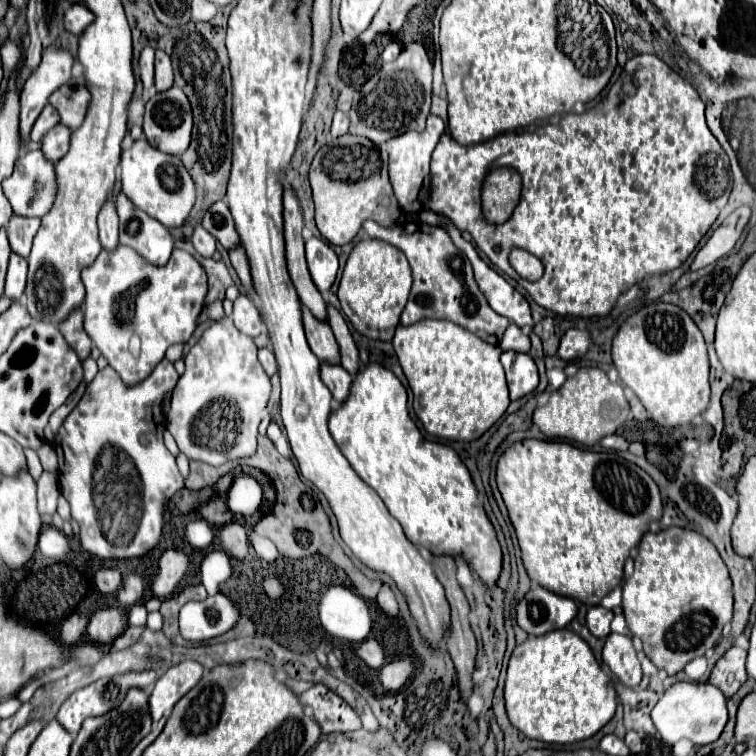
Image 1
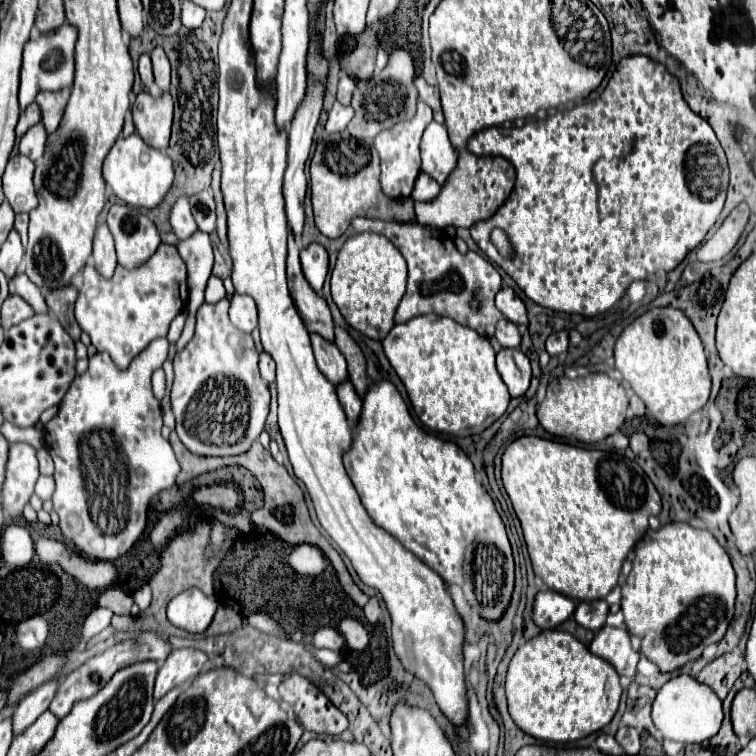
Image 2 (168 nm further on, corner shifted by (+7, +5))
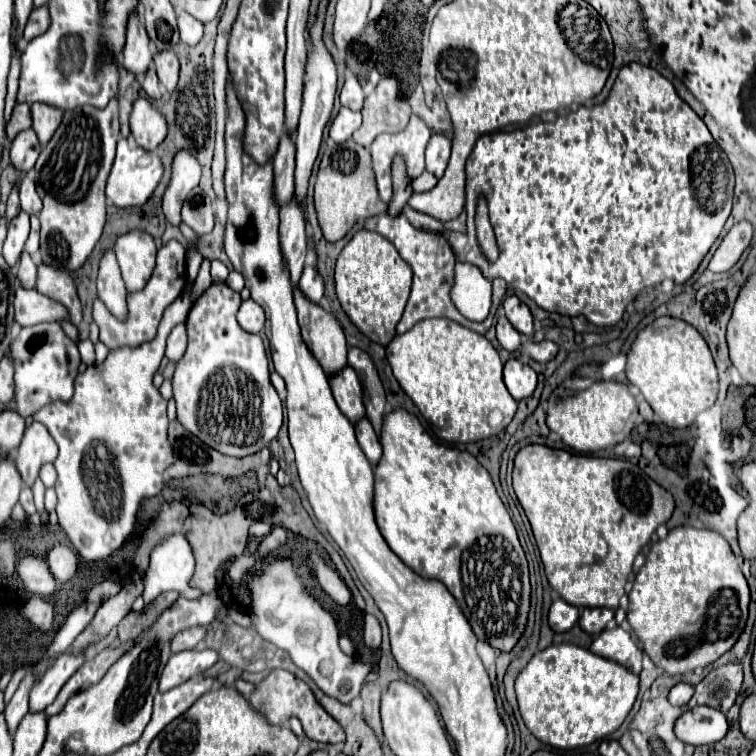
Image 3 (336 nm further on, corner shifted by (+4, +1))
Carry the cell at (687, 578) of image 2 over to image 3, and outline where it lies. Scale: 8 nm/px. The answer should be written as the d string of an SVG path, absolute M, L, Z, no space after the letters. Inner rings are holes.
M677 526L669 530L667 538L651 544L647 560L635 576L633 590L629 592L627 620L635 636L641 640L645 654L657 668L667 674L685 674L693 672L699 666L715 662L721 654L733 648L747 622L747 606L749 586L727 540L713 530Z

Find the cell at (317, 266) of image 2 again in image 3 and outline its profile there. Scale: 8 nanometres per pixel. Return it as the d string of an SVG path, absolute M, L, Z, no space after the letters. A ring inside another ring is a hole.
M305 266L301 280L299 280L299 288L303 290L303 294L311 300L311 302L319 302L323 298L323 278L319 274L319 270L315 266Z

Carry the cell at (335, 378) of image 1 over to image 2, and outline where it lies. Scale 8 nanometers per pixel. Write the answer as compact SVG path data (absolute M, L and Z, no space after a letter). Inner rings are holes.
M350 382L348 384L340 384L340 388L336 388L336 392L338 392L340 404L342 404L342 408L344 408L346 416L348 416L348 422L352 426L356 426L356 422L360 418L360 412L362 412L362 400L360 400L360 396L352 390Z

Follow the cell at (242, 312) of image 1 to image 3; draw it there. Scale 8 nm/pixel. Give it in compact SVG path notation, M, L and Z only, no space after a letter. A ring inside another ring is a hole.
M249 298L249 300L241 302L241 308L237 312L237 322L245 332L259 334L265 324L265 314L263 314L261 306Z

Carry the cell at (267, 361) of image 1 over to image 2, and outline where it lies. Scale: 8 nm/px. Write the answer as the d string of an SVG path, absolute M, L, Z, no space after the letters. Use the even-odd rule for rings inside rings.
M266 352L260 354L260 372L262 372L262 378L264 378L268 384L274 382L274 378L276 378L276 374L274 374L274 360L272 360Z

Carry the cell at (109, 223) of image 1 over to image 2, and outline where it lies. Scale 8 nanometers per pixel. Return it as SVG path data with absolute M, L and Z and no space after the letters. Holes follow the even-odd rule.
M100 224L94 236L94 266L104 278L112 278L118 262L116 262L116 250L112 244L112 234L108 232L106 224Z

